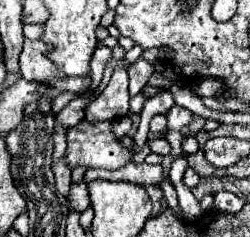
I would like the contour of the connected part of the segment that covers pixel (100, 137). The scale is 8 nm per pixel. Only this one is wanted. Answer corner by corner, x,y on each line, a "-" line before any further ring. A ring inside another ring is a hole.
83,119
75,127
67,129
65,161
69,169
79,165
87,169
121,169
131,161
131,157
133,153
117,143
111,119
99,123
89,123

